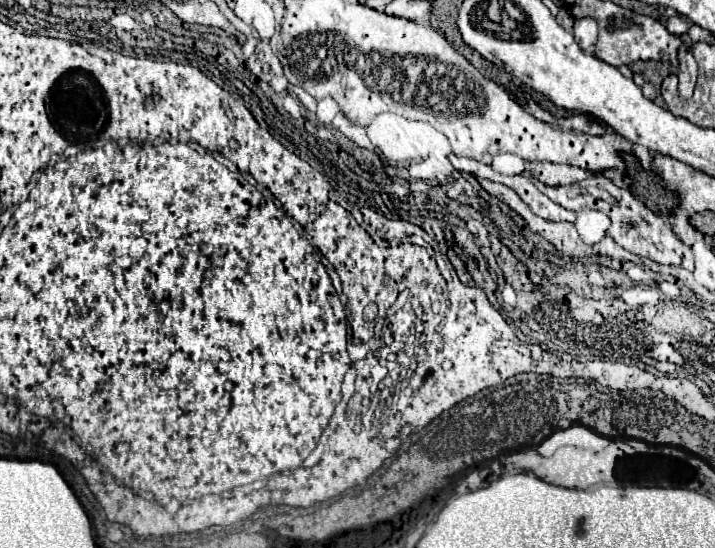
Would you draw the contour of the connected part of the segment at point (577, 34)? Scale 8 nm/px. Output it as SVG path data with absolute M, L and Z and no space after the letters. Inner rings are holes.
M576 18L574 20L574 38L582 50L588 50L596 44L598 24L594 18Z

